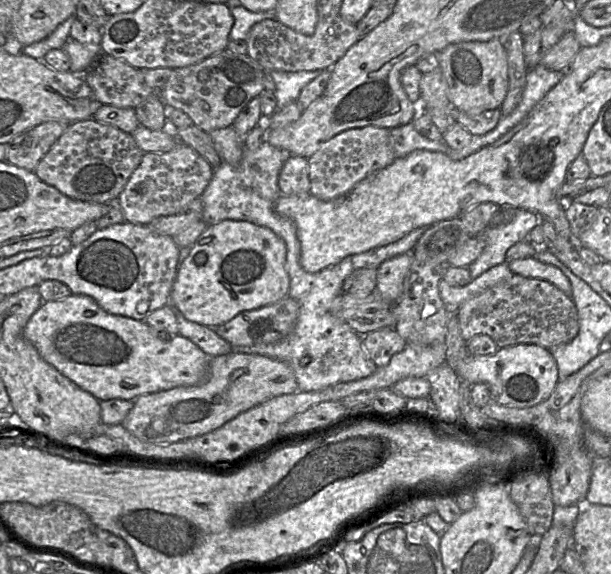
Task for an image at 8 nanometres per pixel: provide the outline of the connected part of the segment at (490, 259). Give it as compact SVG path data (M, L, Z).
M516 210L515 216L505 224L489 225L480 237L485 246L479 257L469 265L472 279L481 276L494 266L505 263L506 252L518 242L525 241L530 231L541 224L538 214Z

